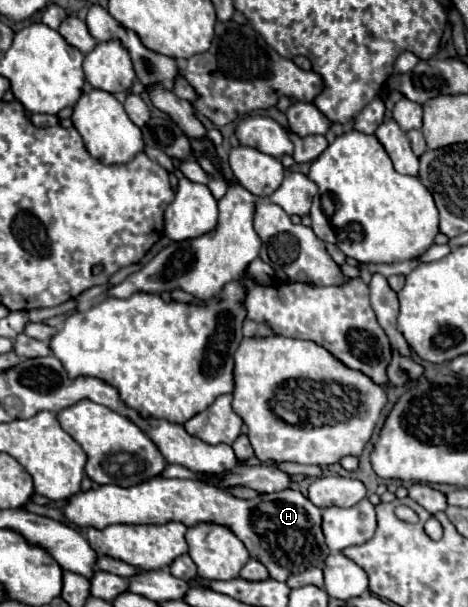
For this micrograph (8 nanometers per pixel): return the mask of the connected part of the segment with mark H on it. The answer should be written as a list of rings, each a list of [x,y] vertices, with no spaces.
[[[159,476],[129,488],[103,484],[87,492],[81,490],[71,496],[61,510],[77,528],[93,526],[99,530],[109,524],[167,524],[175,520],[185,526],[195,526],[211,520],[229,526],[245,544],[249,554],[269,570],[271,578],[281,582],[313,566],[323,568],[323,562],[329,556],[329,548],[321,532],[321,510],[293,488],[273,494],[259,494],[253,500],[241,500],[199,480],[169,480]]]

